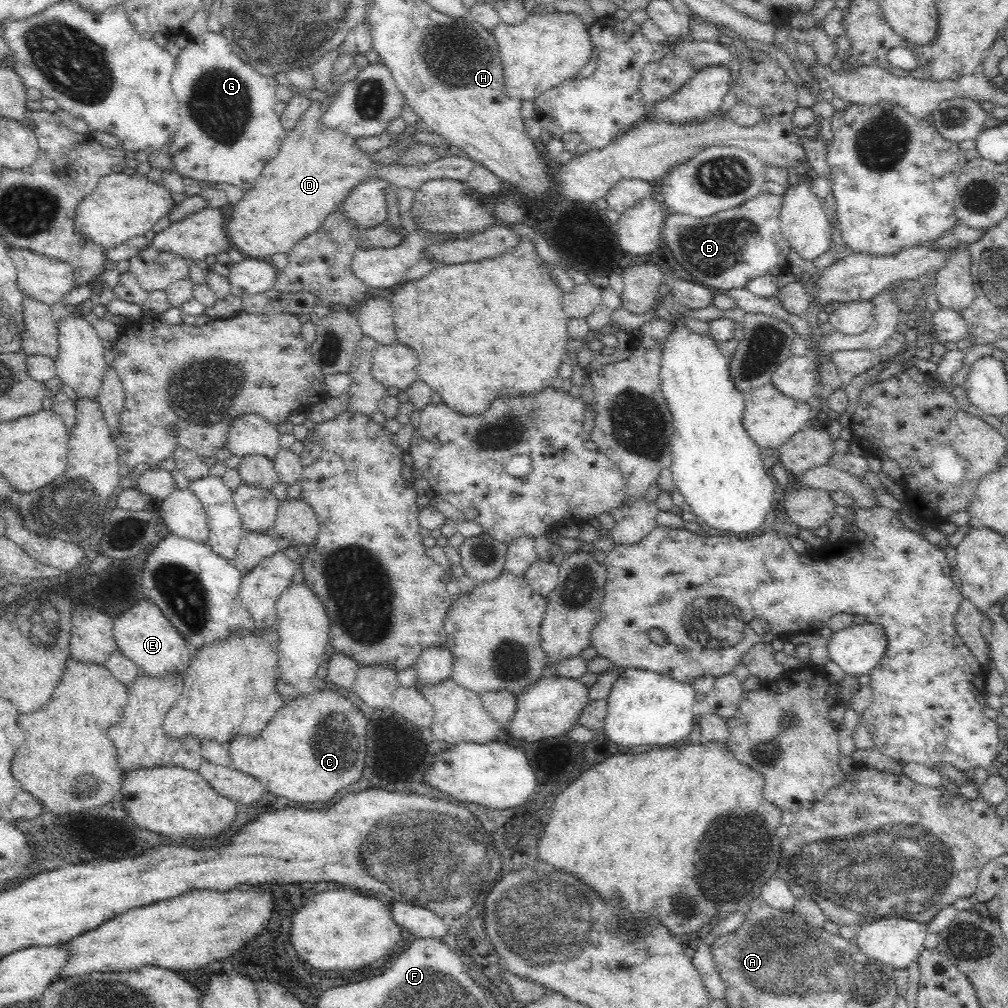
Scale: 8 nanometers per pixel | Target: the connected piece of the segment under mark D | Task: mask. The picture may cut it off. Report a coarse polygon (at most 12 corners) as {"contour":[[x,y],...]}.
{"contour":[[340,85],[312,101],[259,181],[228,238],[269,260],[316,232],[362,180],[412,191],[467,181],[466,156],[374,162],[322,125]]}

